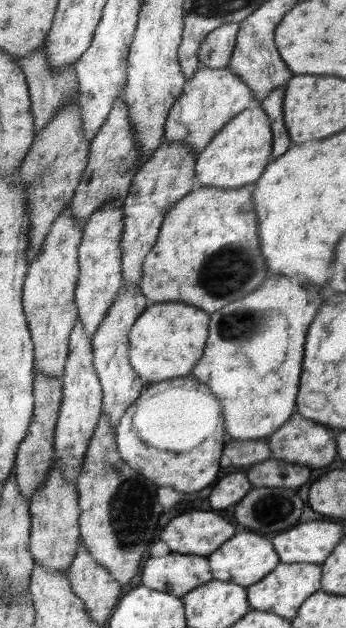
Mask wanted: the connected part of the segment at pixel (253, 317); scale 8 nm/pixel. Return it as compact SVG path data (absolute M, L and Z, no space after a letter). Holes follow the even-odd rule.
M272 275L262 283L260 289L247 295L246 299L230 303L222 311L212 315L210 343L206 345L206 355L202 357L202 363L198 363L198 367L194 369L194 377L214 389L216 397L224 407L226 429L232 437L238 437L238 439L268 437L294 415L296 399L300 393L298 387L302 377L304 345L306 345L310 323L314 321L314 315L318 315L318 309L322 307L322 303L324 303L322 287L314 283L296 285L290 277ZM274 311L282 311L286 313L286 319L290 319L288 357L278 371L270 371L264 379L258 379L256 370L248 365L247 359L240 357L240 353L242 353L242 345L248 339L262 332L262 328L266 327L266 319L270 319L270 313Z

